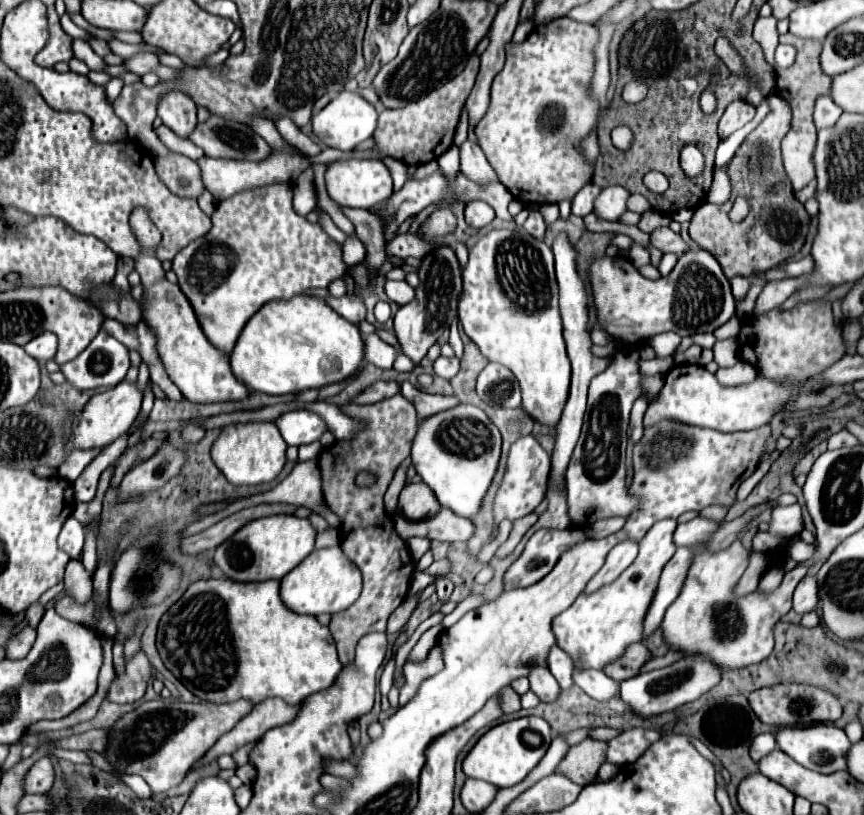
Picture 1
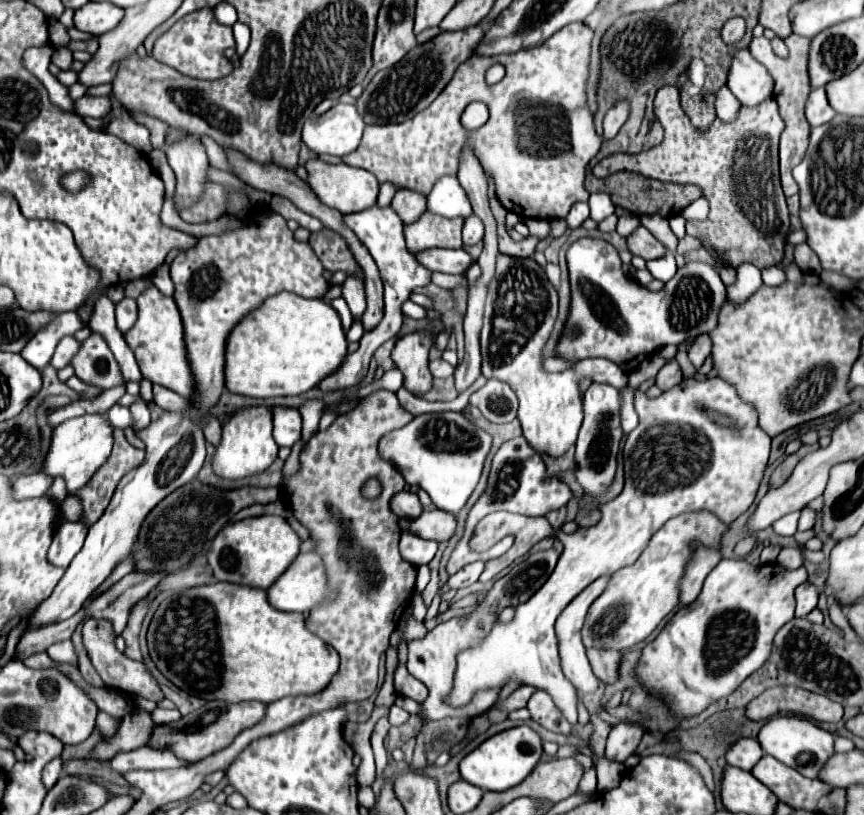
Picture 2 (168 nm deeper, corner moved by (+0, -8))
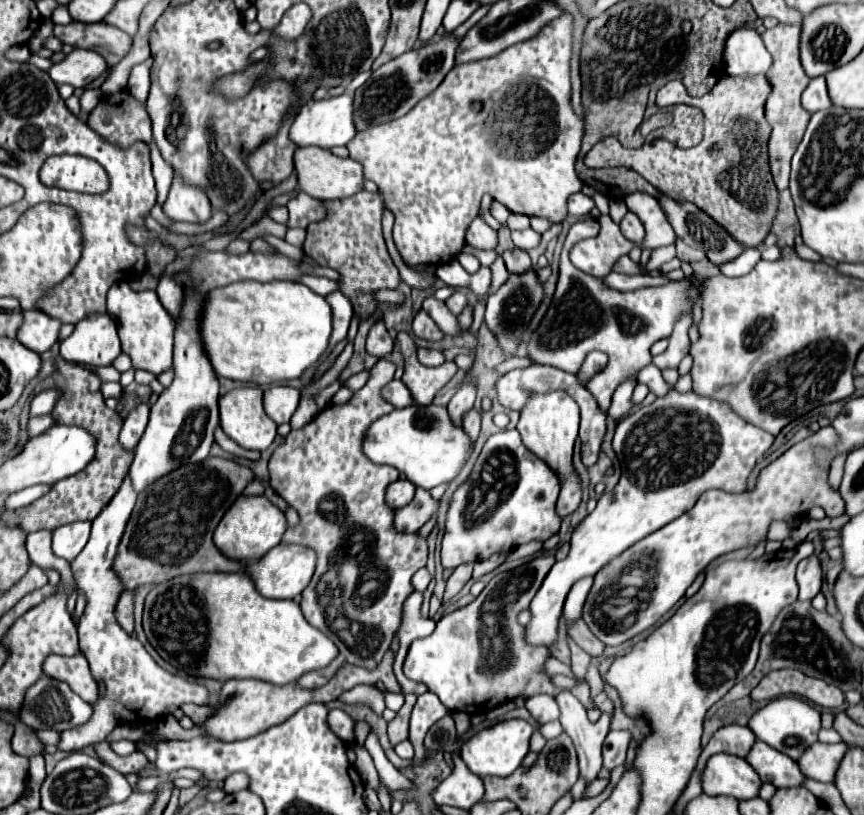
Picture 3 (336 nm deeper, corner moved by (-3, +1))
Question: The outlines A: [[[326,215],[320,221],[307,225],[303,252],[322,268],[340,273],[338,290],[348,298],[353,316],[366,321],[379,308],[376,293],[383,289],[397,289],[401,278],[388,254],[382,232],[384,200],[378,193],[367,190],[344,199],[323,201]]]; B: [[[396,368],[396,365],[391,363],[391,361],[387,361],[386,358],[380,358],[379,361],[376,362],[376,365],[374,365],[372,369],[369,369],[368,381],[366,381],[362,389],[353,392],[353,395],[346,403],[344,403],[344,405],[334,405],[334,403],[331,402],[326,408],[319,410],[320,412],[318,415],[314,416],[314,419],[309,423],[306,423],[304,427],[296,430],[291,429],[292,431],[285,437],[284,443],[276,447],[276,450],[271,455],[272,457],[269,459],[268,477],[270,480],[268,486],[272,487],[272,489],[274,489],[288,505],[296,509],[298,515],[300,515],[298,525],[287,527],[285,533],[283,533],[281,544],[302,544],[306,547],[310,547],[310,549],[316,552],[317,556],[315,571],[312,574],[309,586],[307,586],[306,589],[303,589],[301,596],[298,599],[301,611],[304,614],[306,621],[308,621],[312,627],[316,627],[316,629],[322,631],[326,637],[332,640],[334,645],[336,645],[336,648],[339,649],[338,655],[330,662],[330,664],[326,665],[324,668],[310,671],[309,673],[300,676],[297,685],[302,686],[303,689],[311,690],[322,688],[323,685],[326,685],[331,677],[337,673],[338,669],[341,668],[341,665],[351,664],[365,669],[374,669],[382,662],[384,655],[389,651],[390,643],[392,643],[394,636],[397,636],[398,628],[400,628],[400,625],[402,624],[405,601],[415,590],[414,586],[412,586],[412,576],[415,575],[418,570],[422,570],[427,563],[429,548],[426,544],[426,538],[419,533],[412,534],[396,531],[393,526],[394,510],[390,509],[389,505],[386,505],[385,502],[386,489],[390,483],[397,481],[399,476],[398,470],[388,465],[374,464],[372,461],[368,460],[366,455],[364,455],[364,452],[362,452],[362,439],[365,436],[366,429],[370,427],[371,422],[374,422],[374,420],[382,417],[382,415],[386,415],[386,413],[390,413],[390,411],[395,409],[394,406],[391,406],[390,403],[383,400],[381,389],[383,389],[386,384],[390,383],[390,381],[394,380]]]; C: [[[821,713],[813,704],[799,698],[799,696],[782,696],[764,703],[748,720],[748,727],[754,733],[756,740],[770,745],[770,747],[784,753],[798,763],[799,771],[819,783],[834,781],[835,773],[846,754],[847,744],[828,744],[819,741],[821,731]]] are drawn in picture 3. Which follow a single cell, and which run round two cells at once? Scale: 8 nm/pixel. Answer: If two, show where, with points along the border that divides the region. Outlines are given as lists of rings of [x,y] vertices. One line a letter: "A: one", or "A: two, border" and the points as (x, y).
A: one
B: one
C: two, border (818, 741), (813, 742), (796, 760)

